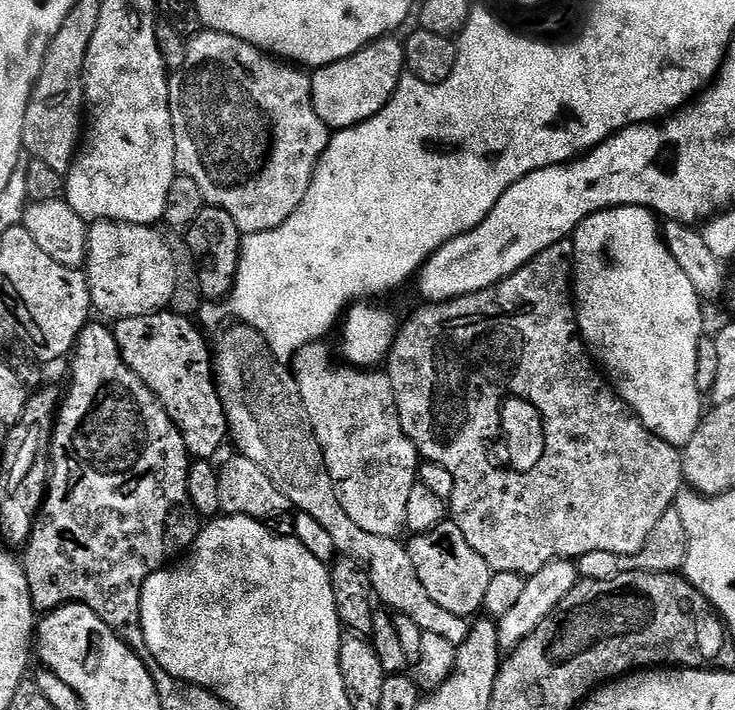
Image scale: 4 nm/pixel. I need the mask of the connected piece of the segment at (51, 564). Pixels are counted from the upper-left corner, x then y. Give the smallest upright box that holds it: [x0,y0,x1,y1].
[22,322,202,658]

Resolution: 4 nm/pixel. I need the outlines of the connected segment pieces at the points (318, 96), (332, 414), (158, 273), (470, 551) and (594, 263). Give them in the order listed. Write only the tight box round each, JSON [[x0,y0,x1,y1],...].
[[311,38,405,130],[290,342,418,537],[86,220,176,321],[406,522,494,617],[571,206,704,449]]

